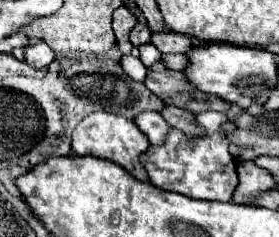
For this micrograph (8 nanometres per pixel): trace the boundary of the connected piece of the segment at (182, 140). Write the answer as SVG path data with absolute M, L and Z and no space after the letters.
M200 112L198 124L206 130L204 138L188 140L180 130L172 130L164 146L150 146L148 152L140 156L142 166L148 170L148 178L154 186L162 190L172 190L188 198L198 200L222 200L230 202L236 190L236 162L228 152L228 140L220 132L220 126L228 122L224 112Z

